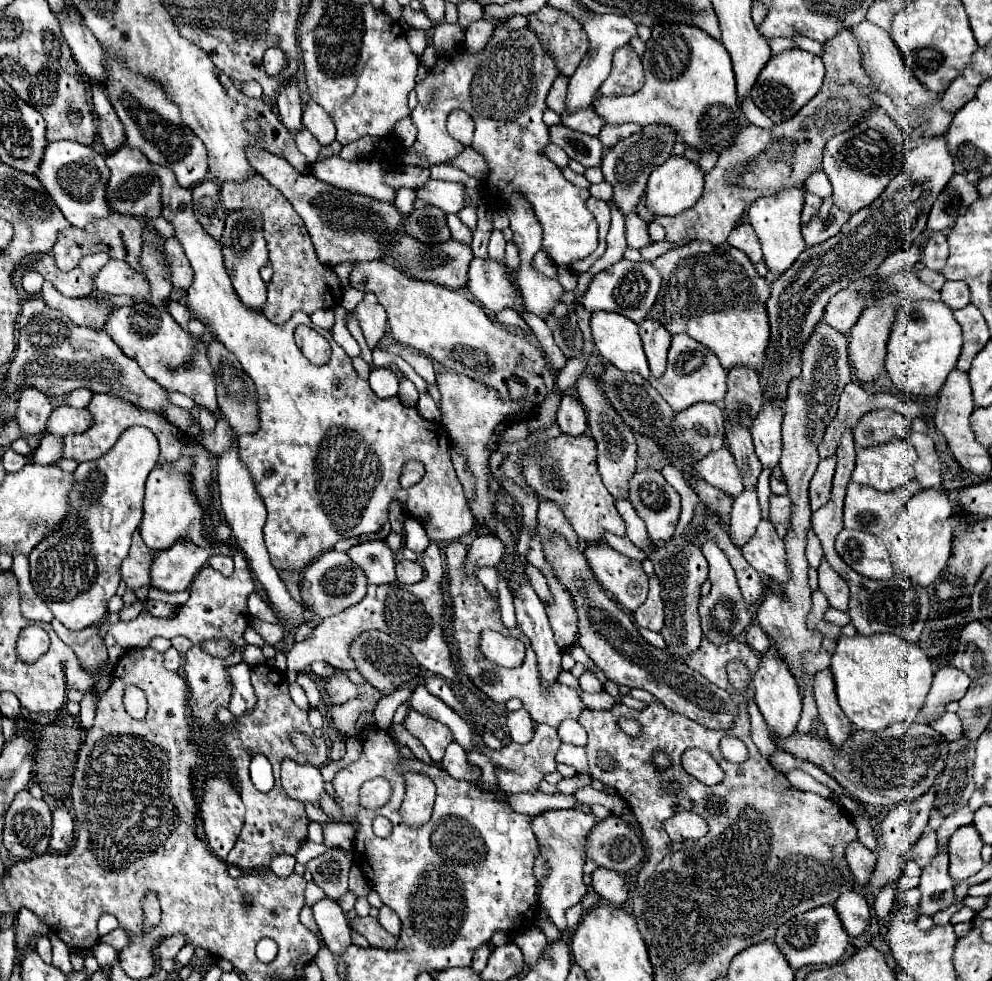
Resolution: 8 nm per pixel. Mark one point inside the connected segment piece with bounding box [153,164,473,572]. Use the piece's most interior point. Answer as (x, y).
(354, 444)

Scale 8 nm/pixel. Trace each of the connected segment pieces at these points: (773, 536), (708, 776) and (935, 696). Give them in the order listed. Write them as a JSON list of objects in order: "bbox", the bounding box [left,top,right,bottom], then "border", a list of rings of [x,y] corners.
[{"bbox":[741,520,791,584],"border":[[[767,520],[759,522],[755,536],[741,548],[745,560],[759,572],[769,578],[785,584],[791,578],[785,558],[785,544],[777,536],[775,526]]]},{"bbox":[683,750,723,784],"border":[[[687,750],[683,754],[683,768],[703,784],[719,784],[723,780],[721,766],[701,750]]]},{"bbox":[919,666,971,722],"border":[[[955,666],[937,670],[937,674],[933,678],[933,686],[927,694],[927,702],[919,710],[919,720],[925,722],[929,716],[943,712],[949,702],[961,700],[969,686],[971,686],[971,678],[965,672],[957,670]]]}]

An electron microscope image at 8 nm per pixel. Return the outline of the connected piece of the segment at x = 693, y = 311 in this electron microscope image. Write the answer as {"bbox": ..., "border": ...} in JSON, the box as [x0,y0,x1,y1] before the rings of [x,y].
{"bbox":[647,242,771,372],"border":[[[689,242],[665,252],[651,264],[659,268],[663,284],[647,318],[659,322],[671,334],[687,334],[707,346],[715,352],[725,370],[745,366],[759,372],[769,346],[765,302],[771,288],[767,280],[757,274],[747,254],[727,242],[719,246],[711,242]]]}

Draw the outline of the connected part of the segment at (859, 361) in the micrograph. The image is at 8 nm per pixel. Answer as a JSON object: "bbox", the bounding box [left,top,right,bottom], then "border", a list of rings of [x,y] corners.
{"bbox":[849,306,895,384],"border":[[[871,306],[849,334],[849,360],[857,384],[873,382],[885,370],[885,346],[895,320],[895,308]]]}

